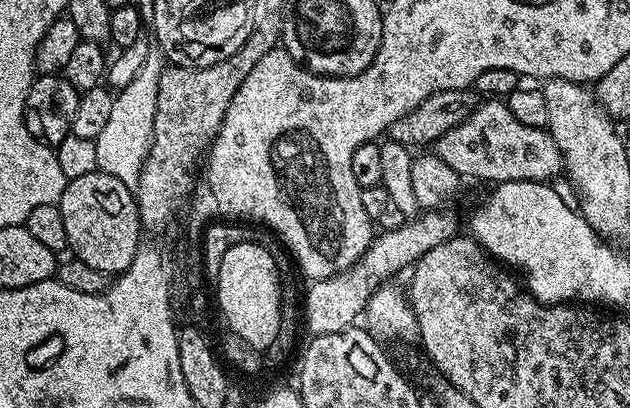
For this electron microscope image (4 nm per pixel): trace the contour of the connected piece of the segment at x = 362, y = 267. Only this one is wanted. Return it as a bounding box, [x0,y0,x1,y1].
[303,207,460,337]

